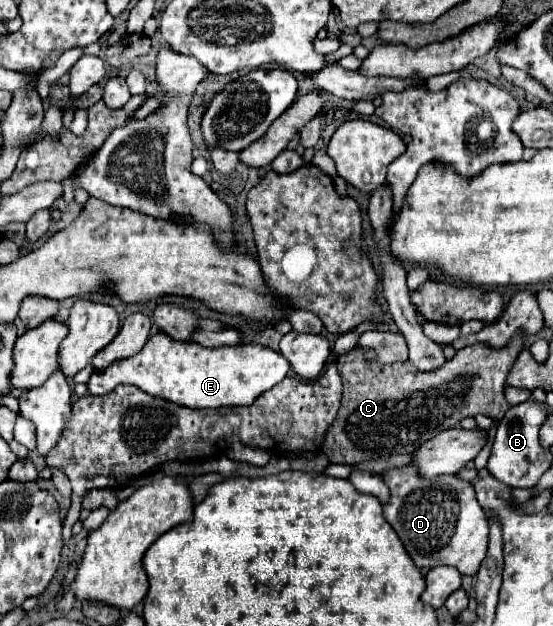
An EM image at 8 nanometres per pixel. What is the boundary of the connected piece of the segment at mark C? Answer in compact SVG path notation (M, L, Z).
M515 333L501 349L483 343L463 347L453 359L431 373L417 371L411 361L375 369L375 365L363 363L363 353L359 353L357 347L351 349L337 359L339 375L343 379L343 399L337 417L327 431L323 453L331 463L359 465L367 459L411 453L441 431L459 427L463 417L483 413L491 419L501 419L509 409L509 403L503 397L505 379L517 355L525 349L525 339L525 333Z

